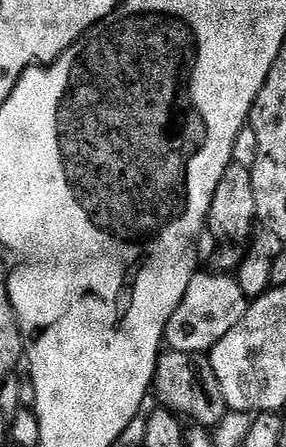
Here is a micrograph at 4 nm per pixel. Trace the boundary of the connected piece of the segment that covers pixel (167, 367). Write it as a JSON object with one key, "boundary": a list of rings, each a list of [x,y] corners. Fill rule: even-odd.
{"boundary":[[[165,349],[161,353],[160,359],[156,362],[154,394],[160,397],[159,405],[163,409],[172,410],[175,414],[179,414],[181,419],[205,428],[218,425],[222,420],[222,416],[229,411],[226,400],[222,396],[222,388],[218,384],[218,376],[214,376],[211,357],[203,354],[191,354],[190,352]]]}

